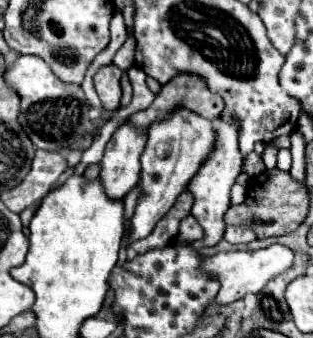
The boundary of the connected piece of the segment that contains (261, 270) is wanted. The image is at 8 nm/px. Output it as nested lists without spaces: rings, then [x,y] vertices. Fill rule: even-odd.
[[[271,245],[271,247],[265,247],[265,249],[257,249],[257,251],[217,253],[217,255],[203,261],[203,269],[207,273],[213,273],[213,275],[219,277],[221,289],[215,297],[215,303],[225,305],[225,303],[233,303],[237,299],[243,299],[247,293],[259,293],[259,289],[263,289],[271,279],[285,273],[293,265],[293,259],[295,259],[295,253],[289,247]]]

